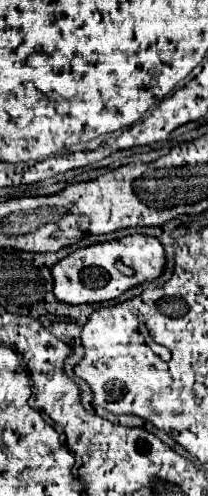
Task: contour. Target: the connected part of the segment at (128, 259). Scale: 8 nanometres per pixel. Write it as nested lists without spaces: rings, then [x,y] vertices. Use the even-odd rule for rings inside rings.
[[[129,235],[115,241],[105,241],[97,245],[89,245],[83,249],[73,251],[57,265],[53,265],[55,277],[55,297],[69,305],[83,305],[83,303],[105,303],[109,299],[117,299],[121,293],[145,283],[153,281],[163,275],[165,269],[165,249],[159,239],[147,235]],[[115,263],[123,263],[125,267],[133,269],[133,275],[121,273]]]

